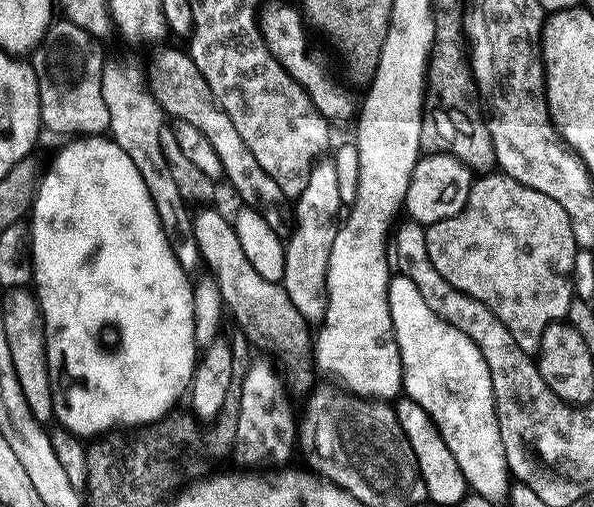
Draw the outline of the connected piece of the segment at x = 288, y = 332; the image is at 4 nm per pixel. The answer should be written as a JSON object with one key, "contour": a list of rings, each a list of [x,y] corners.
{"contour":[[[213,207],[202,208],[194,214],[193,236],[200,258],[206,262],[208,260],[215,271],[213,278],[220,288],[223,304],[235,316],[236,323],[248,333],[248,338],[256,337],[259,341],[268,341],[283,349],[287,356],[287,365],[291,368],[292,379],[299,385],[305,384],[311,375],[311,369],[313,370],[313,333],[307,330],[310,329],[309,323],[301,315],[301,311],[293,307],[293,299],[289,299],[282,284],[265,279],[257,273],[241,249],[234,224],[222,218]]]}

